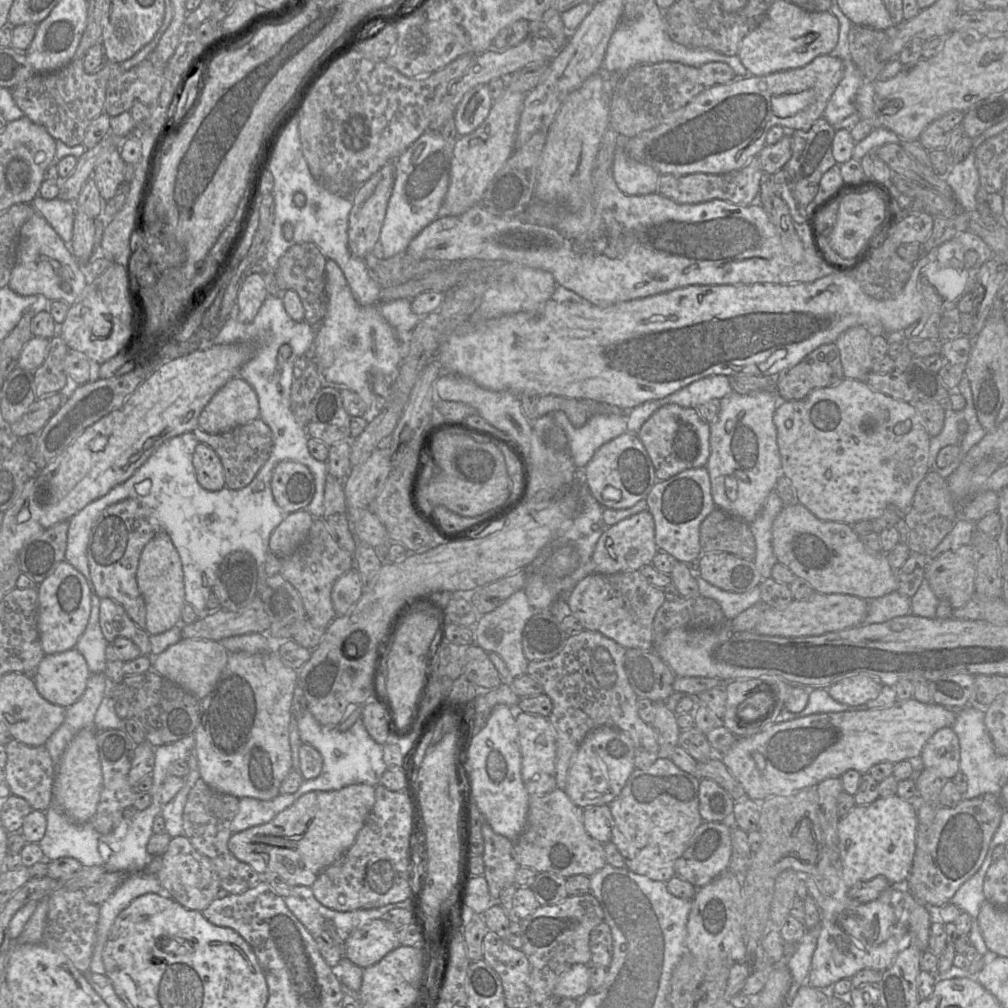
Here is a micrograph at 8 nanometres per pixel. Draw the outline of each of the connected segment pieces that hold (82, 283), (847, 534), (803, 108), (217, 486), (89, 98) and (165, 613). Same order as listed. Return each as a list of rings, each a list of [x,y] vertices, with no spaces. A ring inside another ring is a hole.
[[[35,212],[21,227],[16,262],[8,286],[23,296],[43,295],[48,300],[62,300],[72,305],[82,296],[91,278],[82,264],[44,217]]]
[[[800,503],[784,506],[774,520],[772,546],[778,563],[789,568],[797,577],[806,580],[817,593],[846,594],[871,600],[898,589],[896,571],[890,566],[887,553],[867,549],[852,526],[841,522],[820,520]]]
[[[828,54],[820,55],[800,68],[765,76],[738,77],[732,82],[715,85],[701,92],[653,129],[631,138],[619,135],[617,147],[623,146],[629,157],[653,167],[661,175],[725,174],[738,170],[761,152],[766,145],[766,135],[773,126],[782,126],[786,131],[809,130],[823,116],[830,97],[843,77],[843,71],[842,61]]]
[[[198,443],[193,454],[196,479],[207,491],[217,492],[225,487],[224,469],[216,452],[203,443]]]
[[[73,59],[57,71],[34,74],[10,89],[12,97],[24,115],[45,127],[55,140],[69,147],[80,145],[91,121],[104,112],[110,63],[114,62],[104,62],[100,69],[89,74],[84,70],[83,59]]]
[[[161,531],[143,548],[137,569],[137,583],[146,605],[149,635],[161,634],[181,623],[185,601],[184,576],[180,556],[169,535]]]

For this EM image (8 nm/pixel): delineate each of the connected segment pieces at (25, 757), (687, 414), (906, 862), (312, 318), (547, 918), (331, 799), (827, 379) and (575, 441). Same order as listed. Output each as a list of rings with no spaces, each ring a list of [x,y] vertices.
[[[12,739],[6,745],[7,762],[3,768],[12,795],[24,798],[33,810],[45,812],[53,804],[55,766],[45,746],[32,747]]]
[[[664,405],[642,425],[638,437],[650,456],[658,481],[668,480],[687,469],[705,467],[710,456],[710,425],[695,408]]]
[[[897,795],[879,797],[871,804],[852,808],[838,823],[842,879],[846,887],[877,876],[885,877],[891,885],[906,884],[916,850],[917,828],[914,802]]]
[[[311,242],[290,247],[279,259],[274,270],[277,286],[281,291],[294,290],[304,307],[304,320],[311,326],[318,326],[327,310],[326,260],[320,248]]]
[[[591,893],[568,896],[555,905],[539,906],[531,915],[519,922],[523,939],[520,950],[530,964],[528,986],[534,1005],[541,1005],[553,997],[559,977],[571,966],[590,963],[590,933],[602,922],[604,912]]]
[[[352,784],[334,791],[310,791],[278,813],[270,822],[232,833],[228,849],[239,861],[250,865],[261,879],[265,874],[276,873],[291,886],[311,887],[318,875],[353,845],[374,803],[375,786],[368,784]]]
[[[835,343],[819,346],[794,367],[776,377],[780,401],[801,400],[814,389],[829,387],[844,378],[840,352]]]
[[[563,411],[548,413],[566,432],[574,464],[583,470],[595,452],[605,443],[628,432],[627,412],[624,414],[596,414],[581,427],[575,427]]]

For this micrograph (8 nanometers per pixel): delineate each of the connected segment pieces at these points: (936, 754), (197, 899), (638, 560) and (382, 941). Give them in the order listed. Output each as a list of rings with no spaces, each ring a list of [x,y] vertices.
[[[952,727],[934,733],[925,744],[919,758],[920,766],[935,769],[946,780],[960,771],[960,743]]]
[[[184,835],[171,838],[161,858],[162,865],[156,876],[169,893],[169,897],[190,910],[203,911],[207,908],[221,888],[217,871],[211,860],[200,854]]]
[[[646,510],[609,526],[596,543],[592,561],[594,573],[615,574],[640,570],[643,566],[650,565],[658,553],[655,542],[655,522],[652,514]]]
[[[382,918],[374,919],[346,937],[344,957],[365,969],[399,946],[397,929]]]

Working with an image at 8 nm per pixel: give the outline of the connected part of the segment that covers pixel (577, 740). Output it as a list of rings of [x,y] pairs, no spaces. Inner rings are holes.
[[[583,630],[569,636],[563,649],[551,659],[530,661],[527,674],[536,679],[543,687],[544,693],[552,701],[553,709],[548,716],[556,738],[556,786],[564,790],[570,760],[583,739],[598,727],[615,727],[624,731],[634,745],[634,766],[643,769],[651,766],[660,757],[660,745],[656,732],[650,724],[645,723],[638,714],[638,696],[632,689],[624,667],[626,648],[598,631]]]

